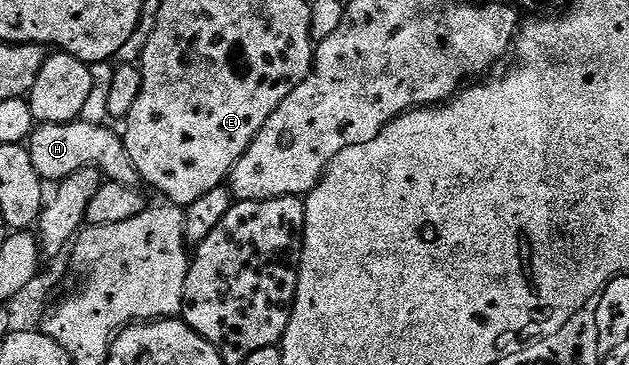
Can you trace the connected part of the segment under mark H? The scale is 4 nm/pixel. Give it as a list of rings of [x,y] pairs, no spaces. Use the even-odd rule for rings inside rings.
[[[83,121],[44,123],[32,131],[29,149],[34,167],[37,168],[39,174],[46,181],[59,182],[81,167],[96,166],[108,181],[131,189],[140,187],[142,178],[129,157],[122,137],[105,126]]]

